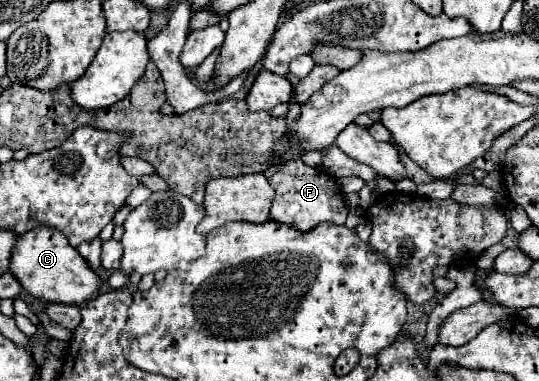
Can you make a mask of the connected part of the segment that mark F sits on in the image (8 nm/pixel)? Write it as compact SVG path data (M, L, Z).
M289 160L283 164L271 178L271 186L275 190L275 200L271 206L271 218L281 224L289 224L301 232L315 228L315 224L331 220L335 224L345 224L347 206L343 200L343 192L333 176L327 176L323 168L311 168L301 160Z

